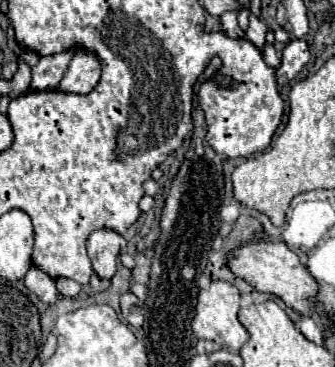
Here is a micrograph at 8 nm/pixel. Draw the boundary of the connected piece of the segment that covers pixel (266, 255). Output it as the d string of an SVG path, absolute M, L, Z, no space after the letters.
M255 242L235 248L229 254L229 268L233 270L235 276L253 284L259 292L271 292L283 298L283 302L293 310L297 310L301 316L305 318L311 316L313 298L317 296L319 286L315 278L309 274L309 270L301 264L299 256L291 252L283 242Z

